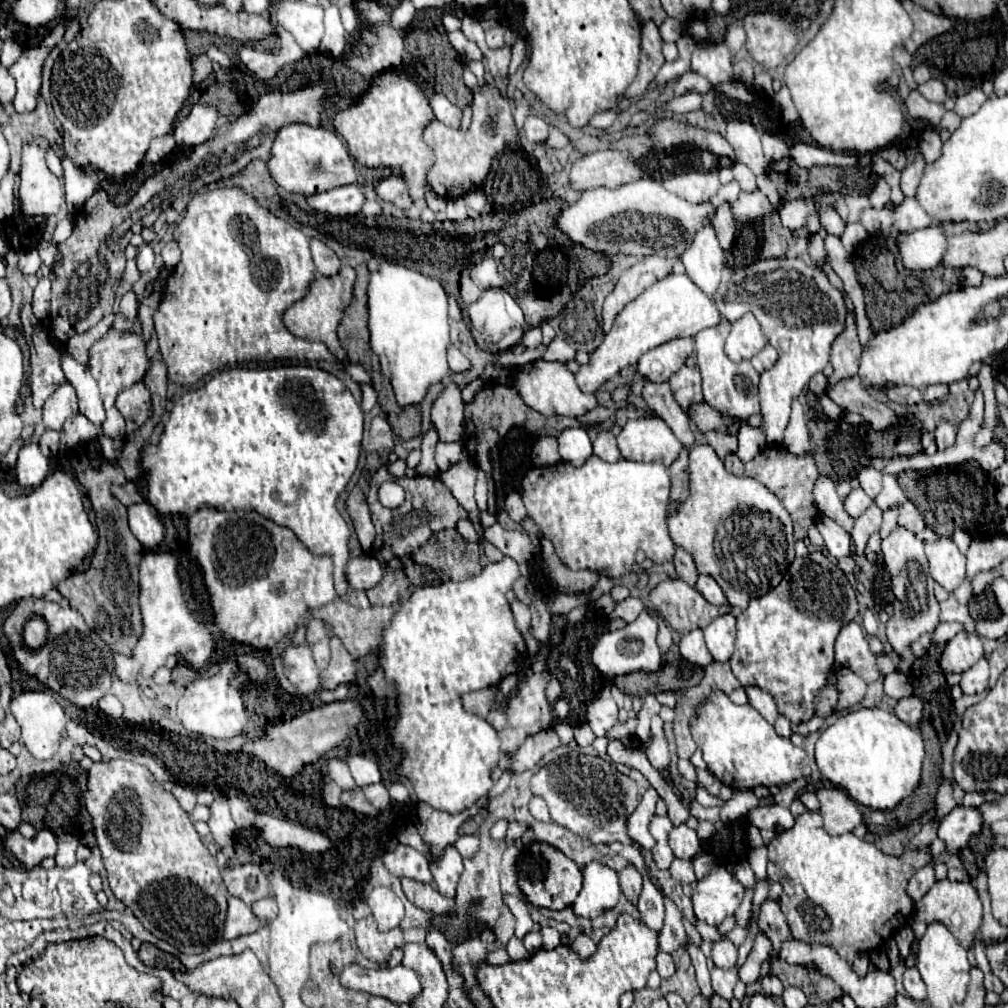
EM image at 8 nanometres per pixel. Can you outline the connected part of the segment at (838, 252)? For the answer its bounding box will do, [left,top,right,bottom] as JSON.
[824,235,872,345]

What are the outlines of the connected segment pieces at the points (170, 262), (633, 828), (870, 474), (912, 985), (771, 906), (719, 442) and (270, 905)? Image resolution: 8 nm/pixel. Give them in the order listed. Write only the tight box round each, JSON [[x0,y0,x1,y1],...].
[[162,241,180,271],[626,787,658,849],[858,467,882,499],[904,943,928,1003],[758,901,790,975],[706,431,736,459],[252,897,278,921]]

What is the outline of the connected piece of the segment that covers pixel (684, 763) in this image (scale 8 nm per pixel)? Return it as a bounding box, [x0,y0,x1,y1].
[678,759,698,781]

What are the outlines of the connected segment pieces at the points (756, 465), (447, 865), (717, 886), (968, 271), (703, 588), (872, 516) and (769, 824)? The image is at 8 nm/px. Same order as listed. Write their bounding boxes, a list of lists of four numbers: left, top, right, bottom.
[[730,447,818,539],[430,847,462,897],[692,869,744,927],[960,267,986,285],[696,575,726,605],[851,503,882,555],[746,805,794,831]]

